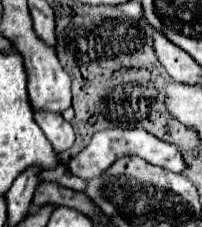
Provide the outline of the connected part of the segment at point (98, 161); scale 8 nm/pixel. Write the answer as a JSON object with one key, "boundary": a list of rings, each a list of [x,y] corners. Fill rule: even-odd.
{"boundary":[[[112,128],[112,130],[100,130],[92,136],[90,144],[70,162],[72,174],[80,178],[92,178],[98,176],[104,168],[108,168],[112,162],[116,162],[122,156],[140,156],[142,160],[172,170],[172,172],[182,172],[184,170],[184,160],[180,156],[178,148],[172,148],[172,144],[164,144],[162,140],[156,140],[152,134],[136,128],[136,130],[122,130],[122,128]]]}

